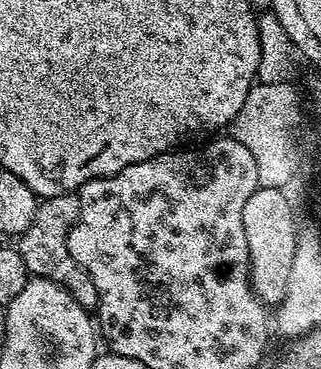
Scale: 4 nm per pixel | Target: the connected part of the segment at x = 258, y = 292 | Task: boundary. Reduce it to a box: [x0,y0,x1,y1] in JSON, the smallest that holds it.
[244,186,300,308]

